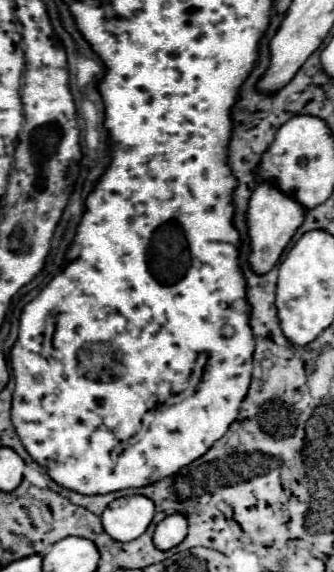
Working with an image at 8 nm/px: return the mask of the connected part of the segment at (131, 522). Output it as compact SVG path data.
M145 495L119 497L101 515L105 531L115 541L133 541L145 533L155 515L155 503Z

